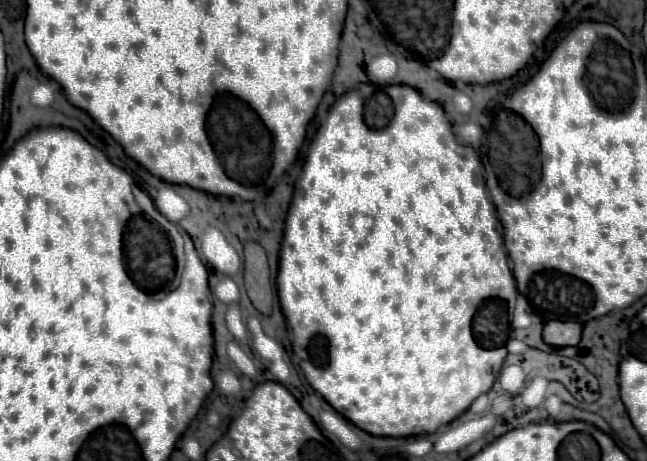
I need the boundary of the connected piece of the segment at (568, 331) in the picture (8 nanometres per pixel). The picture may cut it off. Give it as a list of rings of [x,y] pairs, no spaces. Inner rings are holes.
[[[552,320],[544,326],[542,338],[546,344],[556,346],[556,348],[564,348],[564,346],[578,346],[580,342],[580,332],[582,326],[576,322],[558,322]]]

